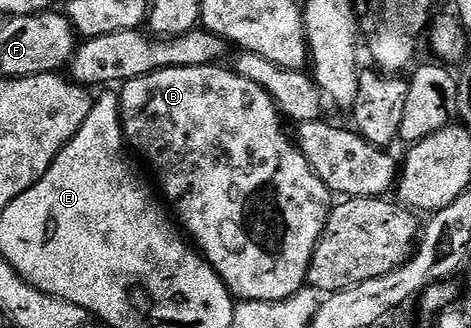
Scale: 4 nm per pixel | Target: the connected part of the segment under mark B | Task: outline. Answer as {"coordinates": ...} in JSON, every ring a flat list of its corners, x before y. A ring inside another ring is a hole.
{"coordinates":[[215,63,213,65,197,65,196,67,158,69,140,79,125,82,118,93,122,136,125,137,127,146,135,154,137,154,136,152,142,153,143,159,154,168,155,178,153,177,153,180,156,185,156,180,158,180,157,188,160,193,160,188,162,188,161,196,164,198,165,204,172,210,173,216,176,218,177,224,184,230,185,236,193,242,198,252,220,275,222,282,230,288,230,296,238,301,283,301,296,295,306,285,306,276,314,248,324,231,326,220,330,217,332,194,329,187,314,174,308,159,304,159,304,155,292,140,291,134,290,137,286,134,286,129,282,126,284,118,278,112,272,95,268,95,268,91,264,91,264,87,252,83,250,79,244,79,231,68,221,69,222,67,221,64]]}

